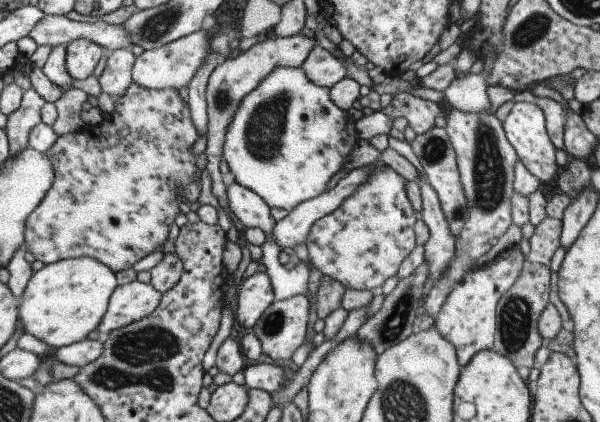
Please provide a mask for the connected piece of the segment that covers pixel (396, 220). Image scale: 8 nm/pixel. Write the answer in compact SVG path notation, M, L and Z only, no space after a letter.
M384 166L376 172L372 172L372 178L362 184L354 196L344 200L344 204L336 211L330 212L315 224L312 224L312 232L308 234L306 248L310 256L310 264L320 270L323 275L330 276L344 284L346 289L377 291L388 278L395 276L400 266L417 246L415 236L416 210L410 204L406 194L406 182L396 170L390 166Z

